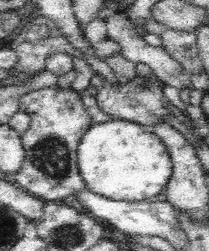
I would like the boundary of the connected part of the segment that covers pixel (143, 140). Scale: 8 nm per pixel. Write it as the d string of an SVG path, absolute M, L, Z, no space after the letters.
M121 120L92 124L77 145L77 164L86 188L119 201L146 201L164 192L172 173L166 146L140 125Z

